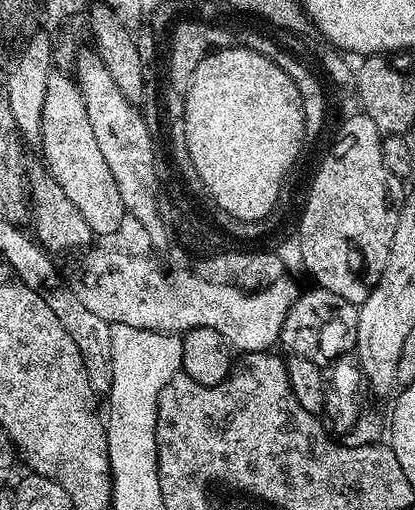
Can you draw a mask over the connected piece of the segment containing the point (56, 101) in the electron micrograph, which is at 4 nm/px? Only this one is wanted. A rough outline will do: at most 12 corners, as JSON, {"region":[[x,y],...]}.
{"region":[[49,75],[38,148],[97,237],[126,220],[71,75]]}

